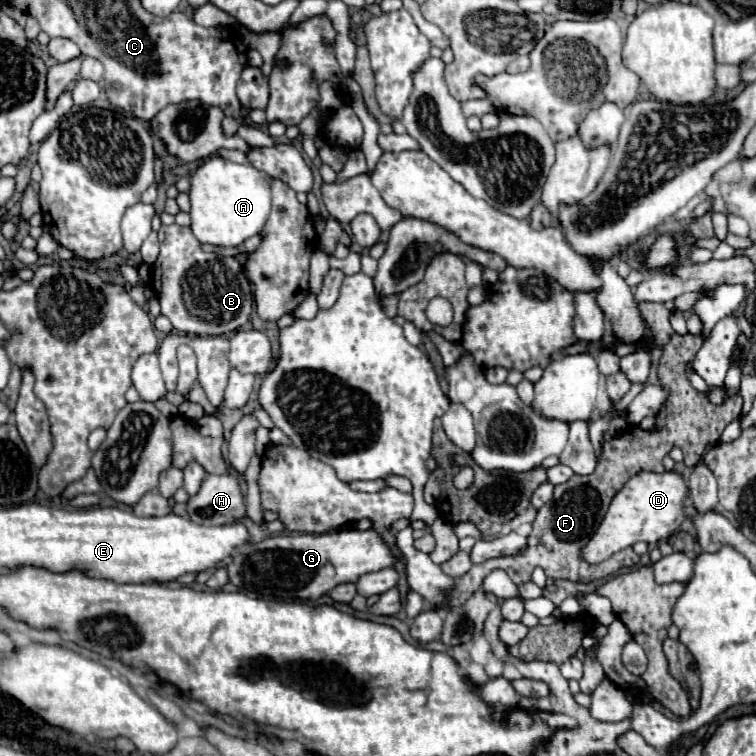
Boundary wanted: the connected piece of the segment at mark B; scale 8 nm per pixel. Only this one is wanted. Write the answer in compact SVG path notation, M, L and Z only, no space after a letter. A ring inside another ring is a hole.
M176 223L162 225L162 229L158 231L158 239L160 239L160 255L152 265L150 285L160 301L162 315L170 319L176 331L194 333L194 335L224 335L240 329L250 319L252 303L254 303L252 287L244 275L242 263L236 257L222 257L218 253L202 251L200 241L192 235L192 229L180 227Z

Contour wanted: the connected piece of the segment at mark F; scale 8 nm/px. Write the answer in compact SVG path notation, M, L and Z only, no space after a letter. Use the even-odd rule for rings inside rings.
M674 333L672 335L670 343L666 345L666 349L662 353L660 367L658 367L660 383L670 391L670 399L664 405L664 409L658 413L654 429L644 431L640 427L632 427L632 431L628 429L628 431L624 431L624 435L612 437L610 441L604 443L604 453L600 457L594 473L590 473L586 477L572 477L564 485L556 485L552 501L546 503L542 509L538 509L526 549L516 555L488 559L480 565L474 565L466 575L462 575L458 579L454 597L452 597L452 607L462 605L474 591L478 591L484 577L494 569L504 569L514 583L526 583L536 567L542 567L546 577L588 583L588 581L616 575L620 569L628 569L640 561L640 557L634 553L634 549L628 547L628 551L620 551L620 553L612 555L610 559L606 559L604 563L590 565L582 559L582 547L596 533L596 527L604 519L612 497L624 487L624 483L628 479L632 479L640 471L662 473L662 457L666 453L670 453L672 447L678 447L678 445L684 453L684 463L688 467L694 467L700 461L700 457L704 455L706 445L718 443L724 427L730 421L738 419L740 409L742 409L740 395L732 395L724 401L722 407L716 407L706 399L704 393L696 391L688 381L688 369L692 367L692 359L694 359L696 351L702 347L702 343L704 343L702 335L692 335L692 333L686 333L686 335Z

